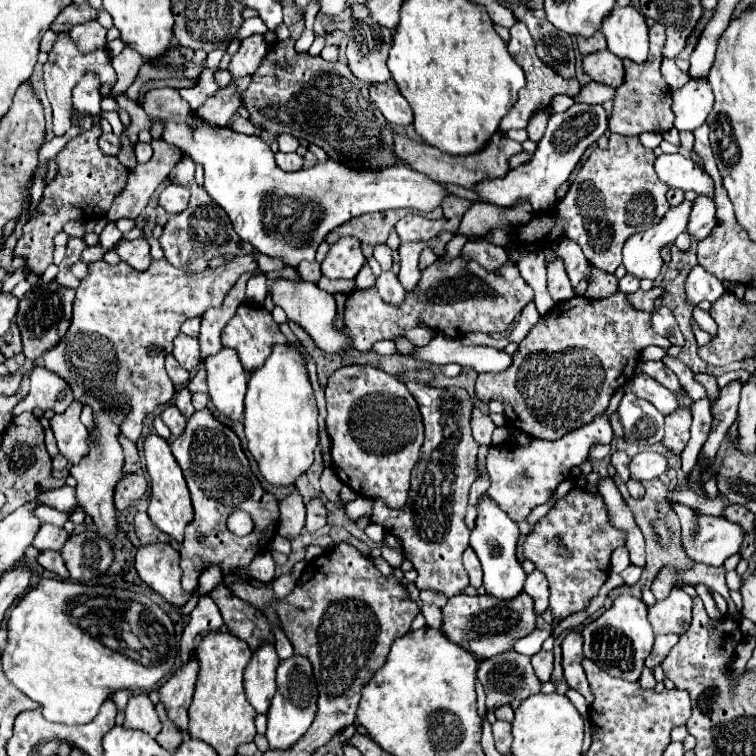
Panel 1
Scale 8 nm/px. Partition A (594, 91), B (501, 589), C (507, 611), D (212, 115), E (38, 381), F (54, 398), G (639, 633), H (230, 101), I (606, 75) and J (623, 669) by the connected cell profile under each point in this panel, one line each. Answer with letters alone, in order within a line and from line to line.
A
B
C
D H
E F
G J
I

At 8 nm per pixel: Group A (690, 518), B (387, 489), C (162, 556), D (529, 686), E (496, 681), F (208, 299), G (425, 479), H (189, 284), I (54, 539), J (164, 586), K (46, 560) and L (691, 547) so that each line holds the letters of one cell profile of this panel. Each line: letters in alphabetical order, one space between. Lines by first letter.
A L
B
C J
D E
F H
G
I
K

